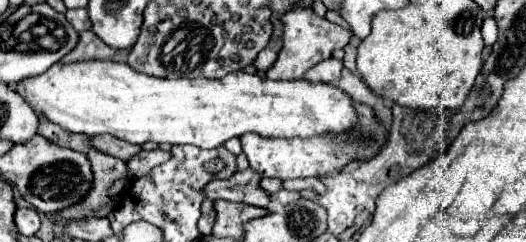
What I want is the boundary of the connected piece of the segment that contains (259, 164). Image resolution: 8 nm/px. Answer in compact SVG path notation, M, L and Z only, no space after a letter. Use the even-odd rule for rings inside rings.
M356 104L360 114L358 126L350 134L338 136L314 136L314 138L262 138L258 134L244 134L240 138L242 152L246 154L250 168L260 176L268 178L306 178L306 176L324 176L334 170L342 170L352 160L366 160L374 156L386 142L386 130L378 124L374 112L366 104Z

